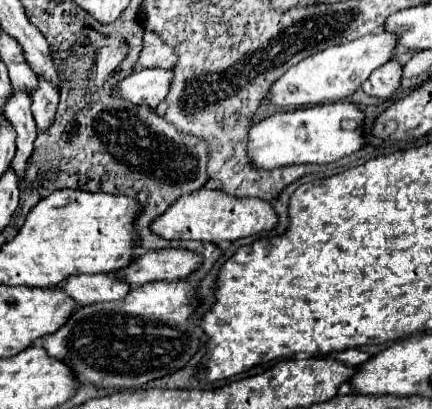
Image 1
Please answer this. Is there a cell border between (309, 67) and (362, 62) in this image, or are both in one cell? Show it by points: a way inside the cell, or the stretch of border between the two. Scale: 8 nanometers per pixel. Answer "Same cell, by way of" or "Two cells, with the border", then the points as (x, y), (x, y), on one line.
Same cell, by way of (348, 72), (359, 63)

